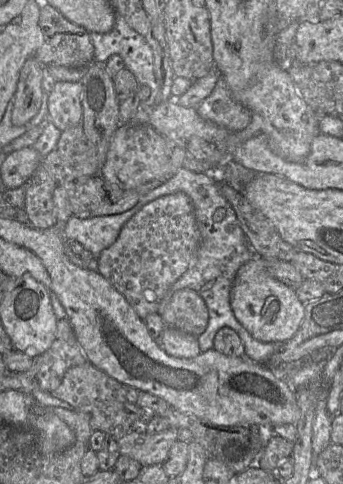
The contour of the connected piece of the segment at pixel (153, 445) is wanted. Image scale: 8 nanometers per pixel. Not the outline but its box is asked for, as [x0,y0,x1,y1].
[116,427,177,467]

